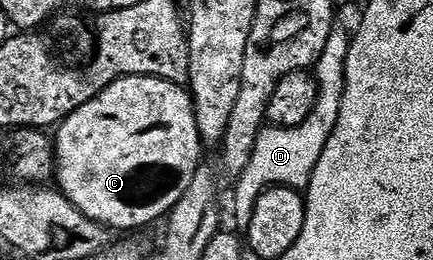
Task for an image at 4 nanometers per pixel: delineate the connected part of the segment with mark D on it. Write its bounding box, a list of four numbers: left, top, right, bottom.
[234,26,351,229]

